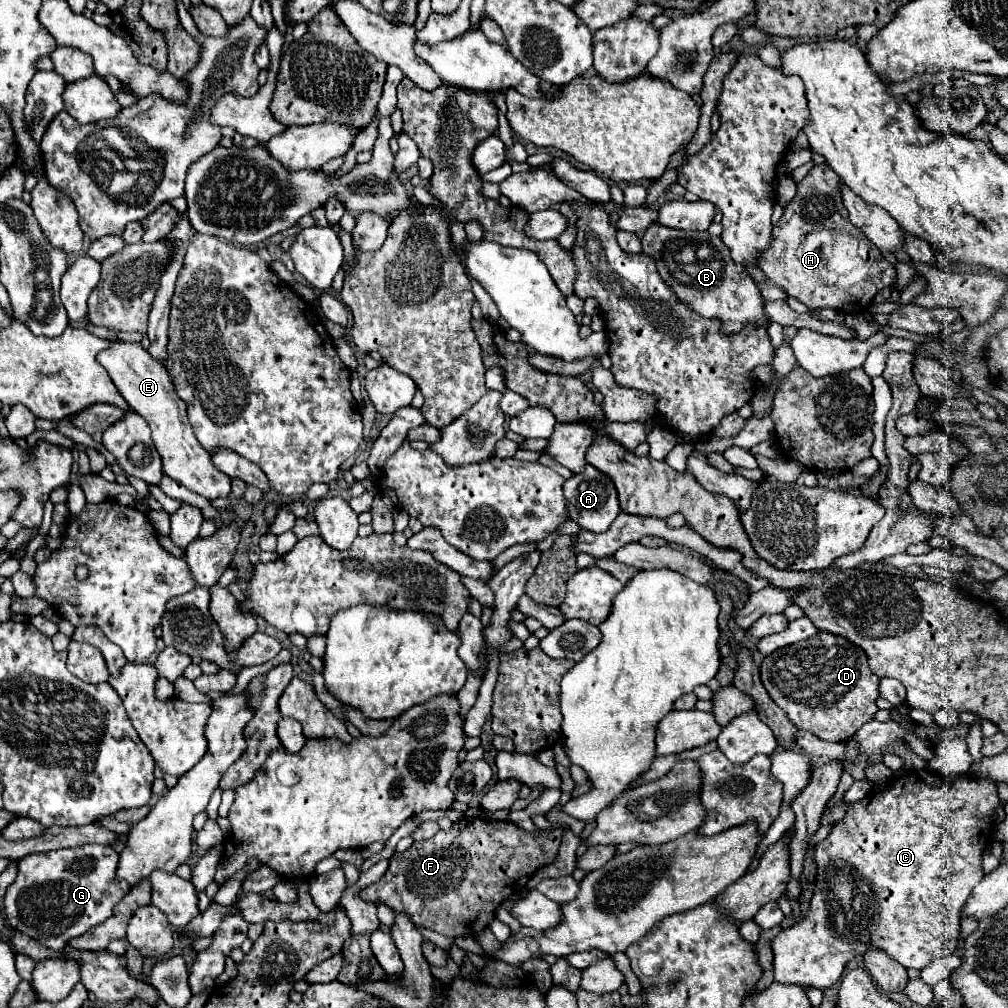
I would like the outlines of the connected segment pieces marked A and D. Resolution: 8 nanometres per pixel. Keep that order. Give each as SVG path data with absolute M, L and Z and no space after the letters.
M586 466L586 472L574 474L570 480L564 482L564 498L570 520L574 520L582 530L606 532L606 528L610 528L610 524L620 514L618 494L616 488L612 488L612 480L608 480L608 476L604 476L602 472L596 472L596 468L592 466Z
M818 632L808 640L772 652L770 656L764 658L760 666L760 676L770 698L778 708L786 712L790 722L800 730L810 730L812 734L816 734L820 740L826 742L846 742L862 728L862 724L870 722L878 712L876 698L880 678L868 668L864 650L852 644L850 640L844 640L828 632Z

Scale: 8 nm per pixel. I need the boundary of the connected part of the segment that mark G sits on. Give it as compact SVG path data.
M82 844L20 858L18 876L6 888L4 896L8 924L40 940L46 948L64 948L68 940L82 936L112 916L114 906L124 896L124 886L116 878L116 868L118 854L104 844Z

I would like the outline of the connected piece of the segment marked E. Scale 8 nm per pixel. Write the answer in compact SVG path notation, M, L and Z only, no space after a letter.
M112 342L112 348L100 352L98 362L108 370L112 382L116 384L128 406L148 422L156 450L162 456L164 474L208 500L230 496L230 478L210 464L210 452L204 450L196 440L186 416L186 404L178 398L166 368L162 364L156 364L156 360L148 356L140 342Z

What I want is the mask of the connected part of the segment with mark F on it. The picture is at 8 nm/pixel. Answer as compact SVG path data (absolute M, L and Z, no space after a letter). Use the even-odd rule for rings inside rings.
M462 818L448 832L438 830L432 838L414 842L406 852L394 854L390 858L390 866L382 876L382 880L360 890L360 898L374 906L384 904L394 912L402 912L416 926L426 926L448 938L476 936L480 930L484 930L490 924L490 920L496 916L498 906L508 896L526 888L528 880L538 868L552 864L556 860L562 834L564 834L562 828L552 828L552 830L538 828L536 832L526 832L512 822Z

